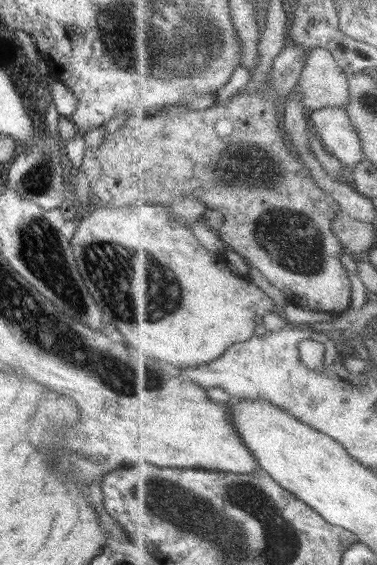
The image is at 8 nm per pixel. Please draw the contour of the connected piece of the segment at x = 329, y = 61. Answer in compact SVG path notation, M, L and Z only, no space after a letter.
M325 47L310 51L310 56L297 87L297 96L301 96L305 106L313 110L347 108L351 103L351 75Z

